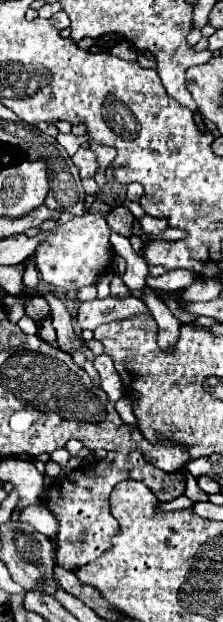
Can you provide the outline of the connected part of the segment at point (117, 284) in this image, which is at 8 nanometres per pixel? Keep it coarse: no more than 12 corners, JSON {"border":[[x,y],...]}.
{"border":[[114,275],[110,284],[110,295],[127,297],[131,290],[122,277]]}

